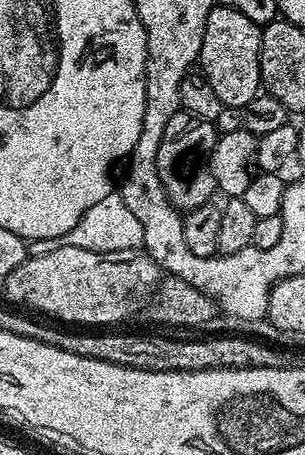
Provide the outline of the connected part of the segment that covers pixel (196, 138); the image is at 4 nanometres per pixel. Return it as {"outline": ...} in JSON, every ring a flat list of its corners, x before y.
{"outline":[[184,111,171,115,167,131,157,152,157,174,169,196,169,203,178,211,188,211,210,204,217,184,211,175,209,153,219,136,219,130,211,121,204,121]]}

